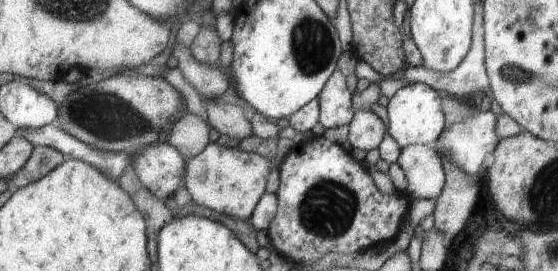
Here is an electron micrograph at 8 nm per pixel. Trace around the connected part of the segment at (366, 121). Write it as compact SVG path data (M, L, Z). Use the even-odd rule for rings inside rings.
M372 110L355 112L353 120L348 125L348 139L352 148L361 148L366 152L381 144L387 130L385 122Z

